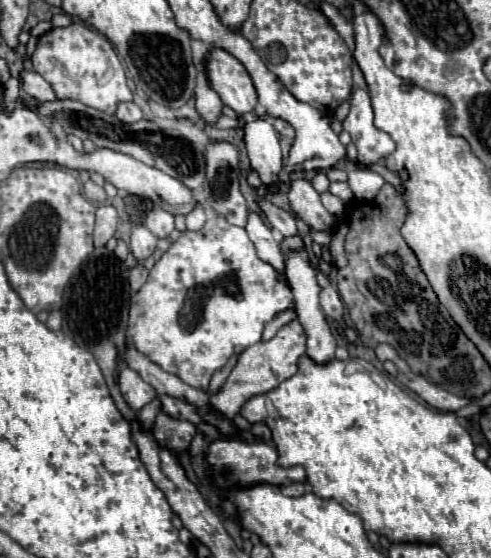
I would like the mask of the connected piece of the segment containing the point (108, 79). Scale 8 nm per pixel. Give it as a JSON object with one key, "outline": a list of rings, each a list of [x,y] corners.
{"outline":[[[80,21],[72,23],[70,27],[54,27],[52,31],[44,33],[38,39],[38,47],[32,55],[32,65],[34,71],[52,85],[58,99],[74,99],[108,115],[116,113],[116,105],[120,101],[132,101],[134,97],[126,85],[124,67],[110,41]]]}

